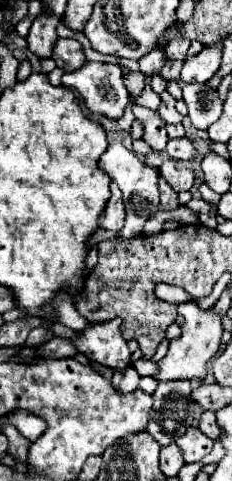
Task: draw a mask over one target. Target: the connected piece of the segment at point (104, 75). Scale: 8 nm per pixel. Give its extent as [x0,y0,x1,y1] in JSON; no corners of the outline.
[61,62,129,120]

